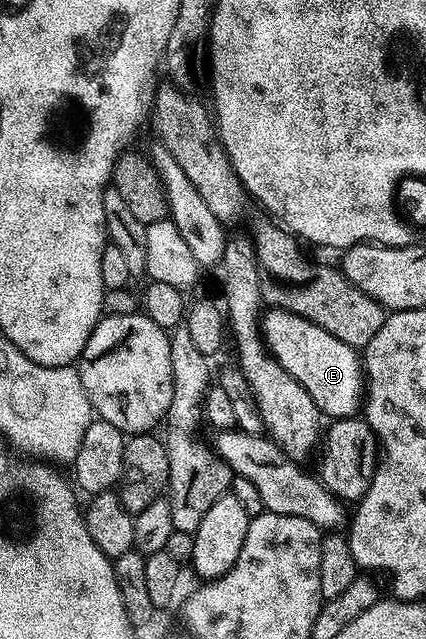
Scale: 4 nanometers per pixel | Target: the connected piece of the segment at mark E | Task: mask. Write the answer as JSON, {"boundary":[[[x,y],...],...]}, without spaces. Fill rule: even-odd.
{"boundary":[[[273,307],[261,314],[260,332],[278,365],[302,384],[327,418],[352,417],[363,408],[364,365],[359,350],[340,343],[336,335],[328,335],[324,327],[316,327],[316,323],[308,323],[308,319]]]}

